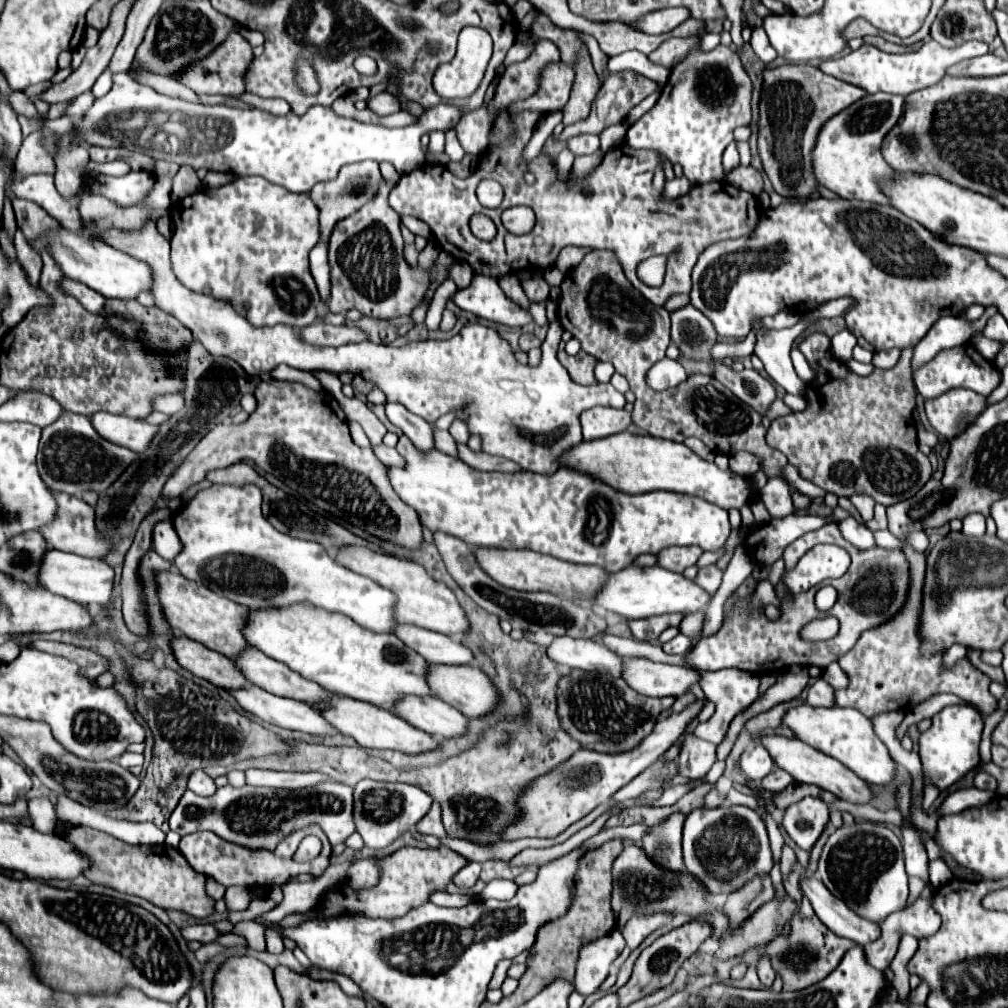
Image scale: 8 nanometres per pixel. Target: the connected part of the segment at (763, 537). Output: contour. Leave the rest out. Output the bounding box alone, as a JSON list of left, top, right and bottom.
[747,513,827,567]

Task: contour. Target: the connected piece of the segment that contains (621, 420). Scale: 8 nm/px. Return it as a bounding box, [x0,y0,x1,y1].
[581,407,631,439]

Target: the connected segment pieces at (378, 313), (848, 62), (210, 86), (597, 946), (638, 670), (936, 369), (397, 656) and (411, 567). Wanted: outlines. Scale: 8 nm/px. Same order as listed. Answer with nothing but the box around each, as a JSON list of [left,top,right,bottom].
[[329,181,437,319],[819,41,989,95],[179,33,253,97],[573,929,625,997],[625,659,701,697],[913,343,1001,397],[247,605,437,711],[335,547,469,635]]

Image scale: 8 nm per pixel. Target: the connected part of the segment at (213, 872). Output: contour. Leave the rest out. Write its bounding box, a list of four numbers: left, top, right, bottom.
[179,827,331,889]

